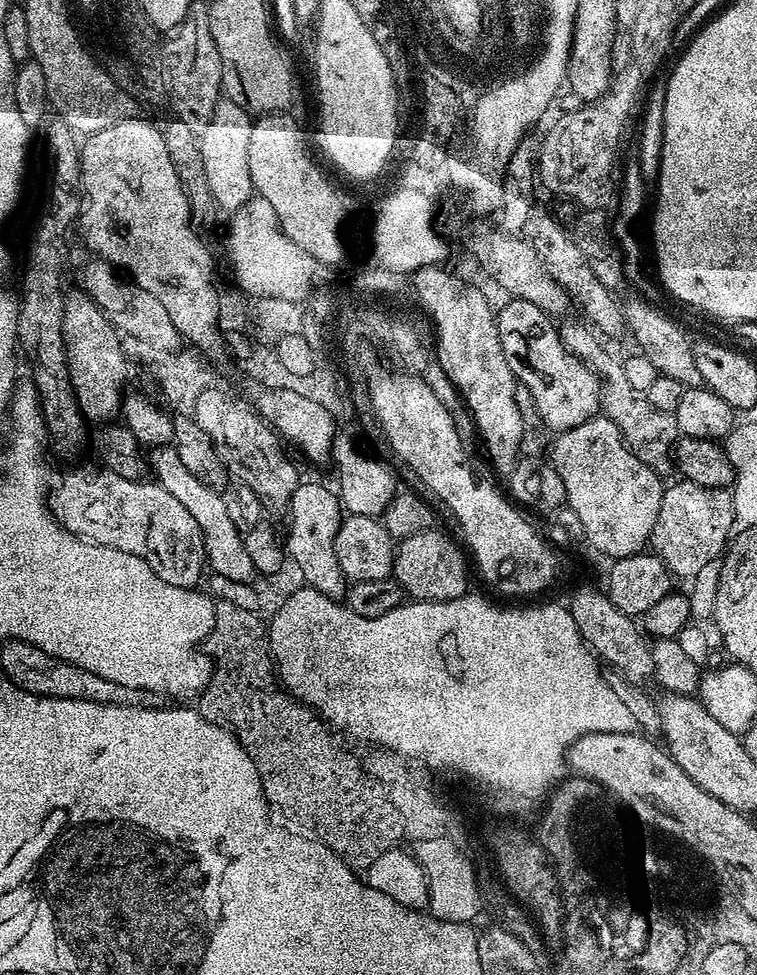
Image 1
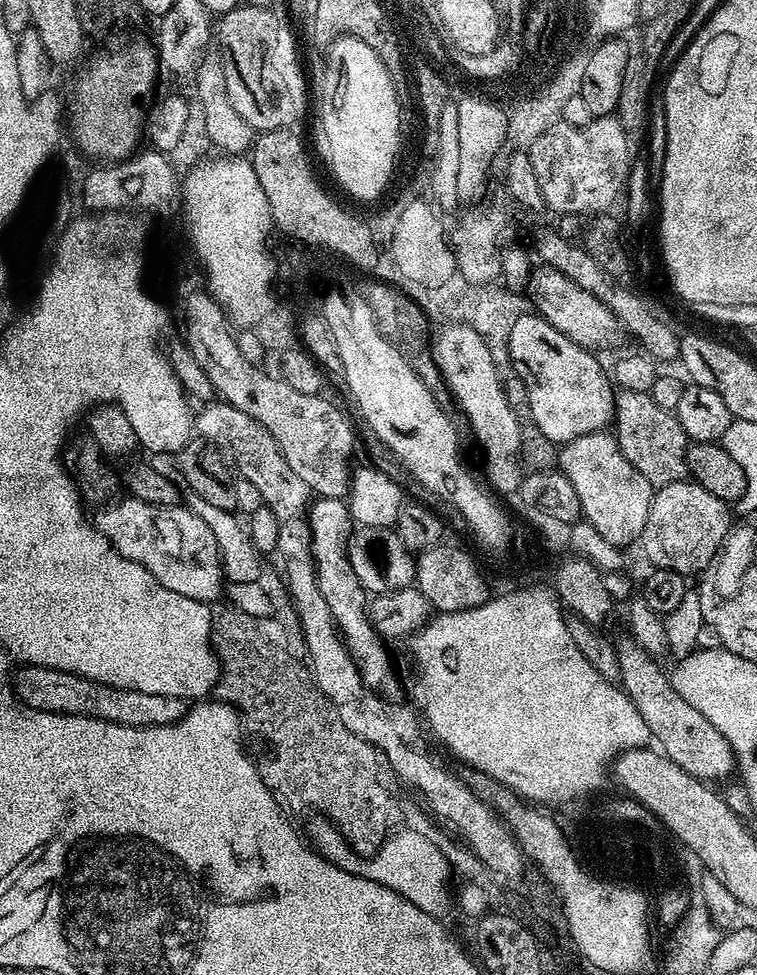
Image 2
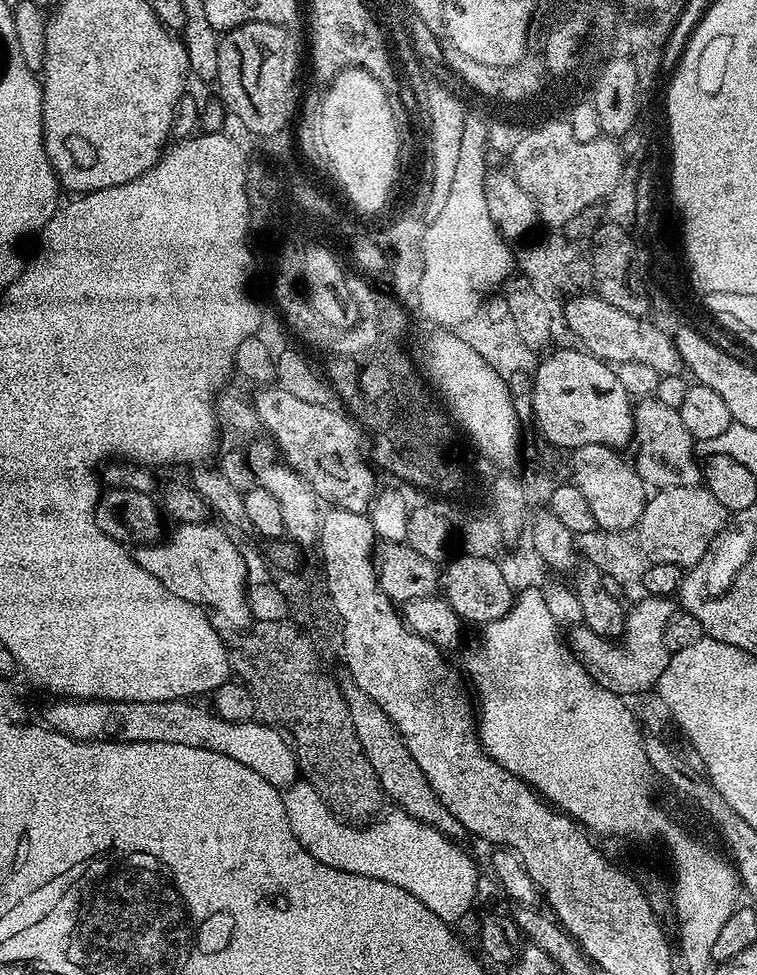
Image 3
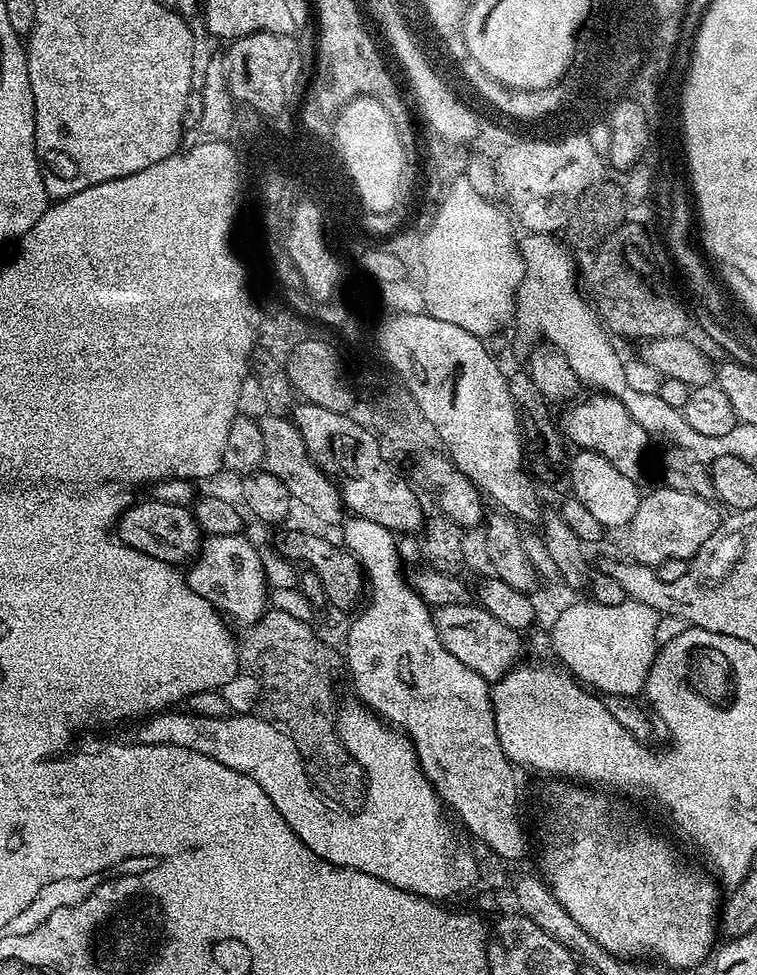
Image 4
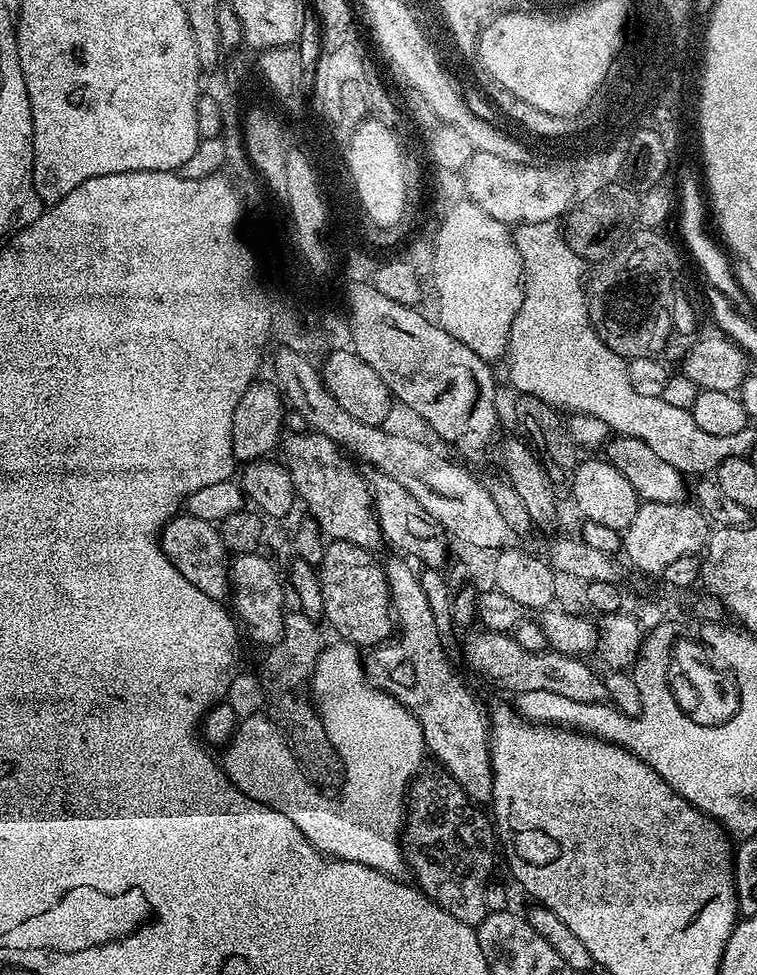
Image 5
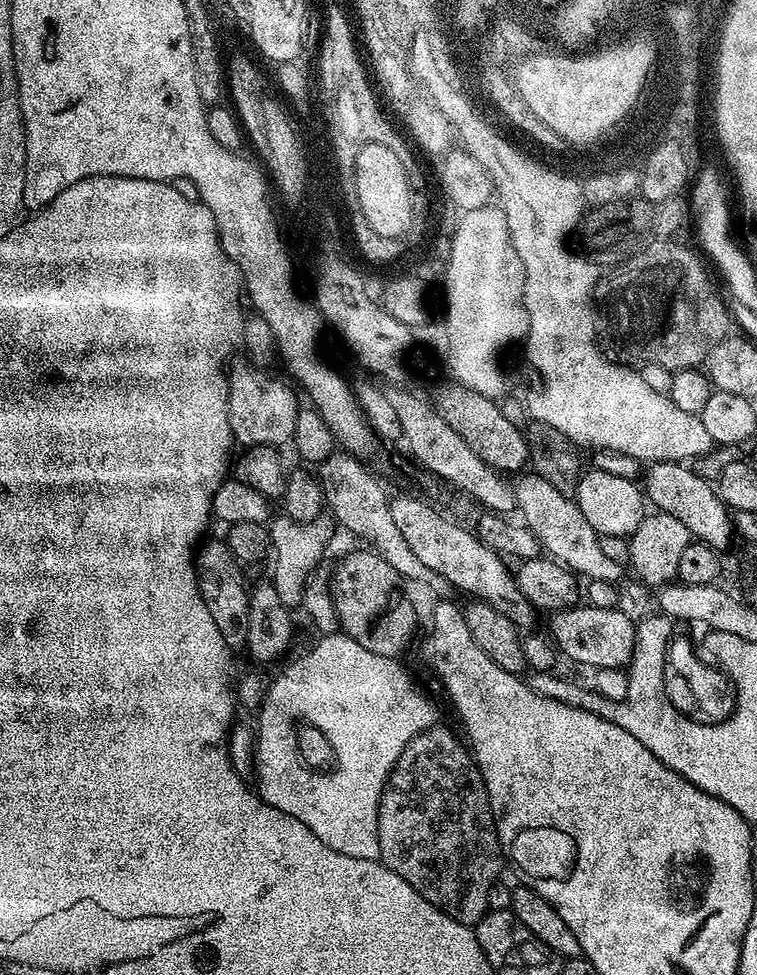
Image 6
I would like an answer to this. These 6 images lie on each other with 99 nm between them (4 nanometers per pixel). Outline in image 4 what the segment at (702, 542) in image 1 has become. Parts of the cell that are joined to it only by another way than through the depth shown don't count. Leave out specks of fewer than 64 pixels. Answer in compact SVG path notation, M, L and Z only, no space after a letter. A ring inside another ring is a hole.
M667 486L659 487L649 496L648 493L641 495L638 510L634 510L634 518L627 526L626 535L633 554L631 557L635 563L649 566L666 562L666 558L689 561L700 549L702 542L706 542L706 538L710 538L710 534L714 534L720 525L721 509L711 500L698 498L698 494L685 494L682 490Z

